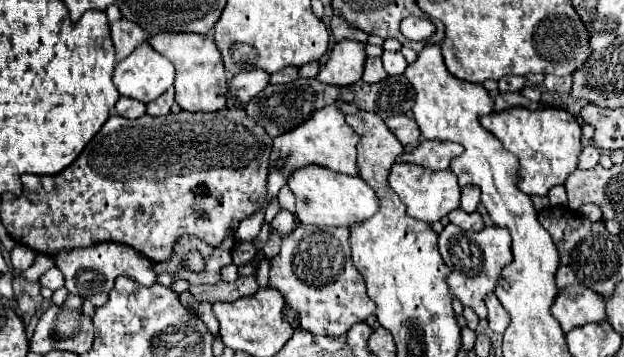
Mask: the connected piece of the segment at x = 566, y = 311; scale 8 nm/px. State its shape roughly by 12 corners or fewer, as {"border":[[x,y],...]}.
{"border":[[571,285],[559,291],[553,315],[567,333],[605,319],[605,299]]}

